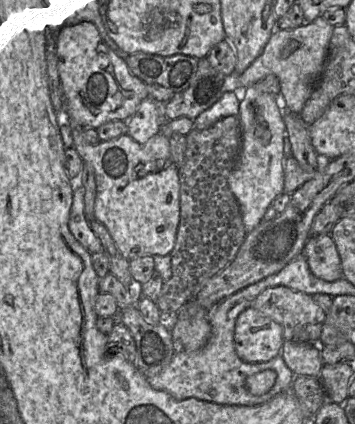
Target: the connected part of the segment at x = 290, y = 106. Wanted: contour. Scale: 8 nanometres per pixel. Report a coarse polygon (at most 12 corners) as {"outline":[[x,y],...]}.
{"outline":[[322,16],[276,29],[236,76],[235,94],[268,75],[300,114],[323,70],[333,26]]}

